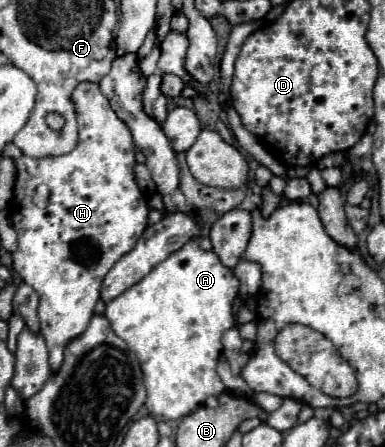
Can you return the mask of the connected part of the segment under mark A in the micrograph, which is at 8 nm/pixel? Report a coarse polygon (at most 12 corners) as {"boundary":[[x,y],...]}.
{"boundary":[[190,240],[106,304],[150,414],[226,390],[238,278]]}

